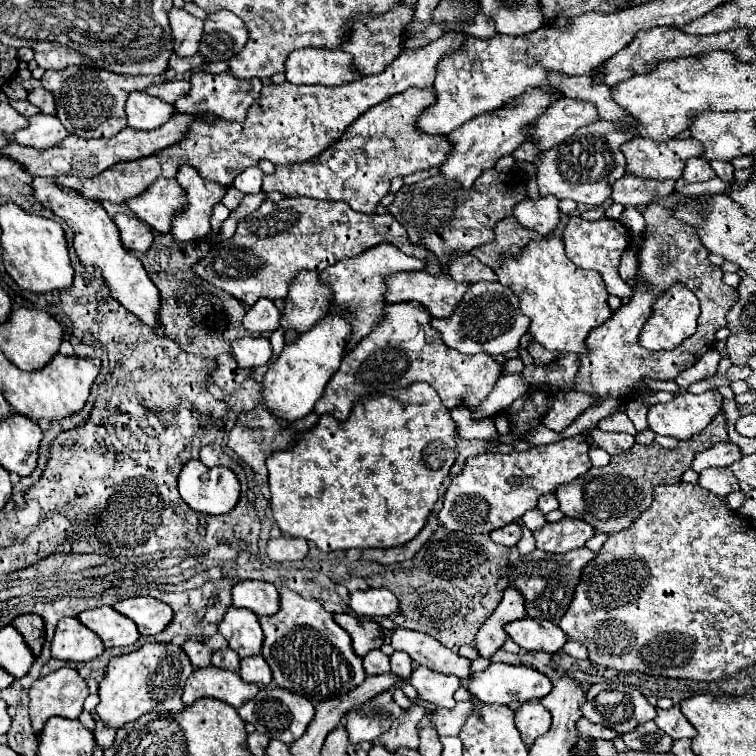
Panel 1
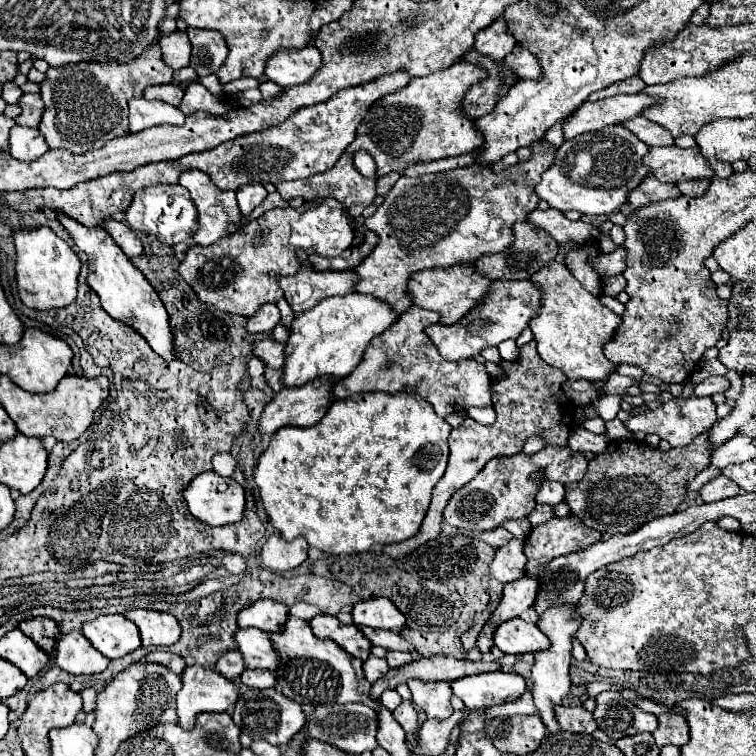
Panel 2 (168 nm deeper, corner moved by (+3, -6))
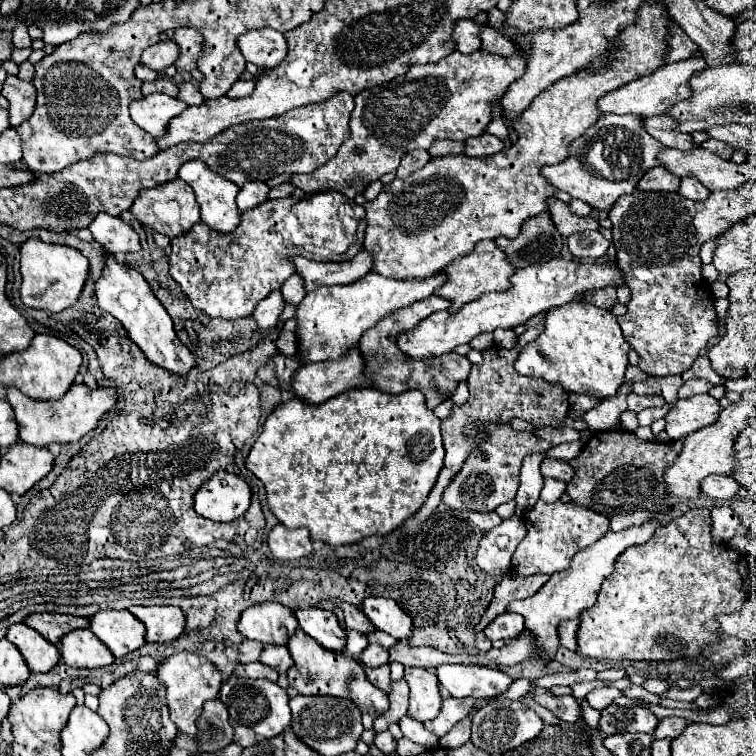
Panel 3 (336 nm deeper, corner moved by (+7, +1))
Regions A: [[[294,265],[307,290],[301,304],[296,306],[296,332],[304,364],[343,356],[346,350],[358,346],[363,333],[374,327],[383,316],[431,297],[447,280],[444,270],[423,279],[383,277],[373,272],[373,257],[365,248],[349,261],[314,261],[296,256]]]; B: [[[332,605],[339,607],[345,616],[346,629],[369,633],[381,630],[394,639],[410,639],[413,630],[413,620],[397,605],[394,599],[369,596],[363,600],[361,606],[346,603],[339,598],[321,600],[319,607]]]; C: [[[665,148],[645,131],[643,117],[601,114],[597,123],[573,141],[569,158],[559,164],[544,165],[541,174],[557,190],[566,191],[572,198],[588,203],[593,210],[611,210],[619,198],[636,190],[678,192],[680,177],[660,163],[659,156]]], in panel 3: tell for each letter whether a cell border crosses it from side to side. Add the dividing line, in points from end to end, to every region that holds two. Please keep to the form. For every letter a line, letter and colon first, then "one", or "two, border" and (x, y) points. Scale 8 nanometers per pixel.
A: two, border (372, 270), (369, 270), (361, 278), (348, 284), (322, 285), (312, 288), (307, 292)
B: two, border (360, 606), (359, 608), (376, 629)
C: two, border (661, 166), (653, 166), (639, 180), (636, 189)

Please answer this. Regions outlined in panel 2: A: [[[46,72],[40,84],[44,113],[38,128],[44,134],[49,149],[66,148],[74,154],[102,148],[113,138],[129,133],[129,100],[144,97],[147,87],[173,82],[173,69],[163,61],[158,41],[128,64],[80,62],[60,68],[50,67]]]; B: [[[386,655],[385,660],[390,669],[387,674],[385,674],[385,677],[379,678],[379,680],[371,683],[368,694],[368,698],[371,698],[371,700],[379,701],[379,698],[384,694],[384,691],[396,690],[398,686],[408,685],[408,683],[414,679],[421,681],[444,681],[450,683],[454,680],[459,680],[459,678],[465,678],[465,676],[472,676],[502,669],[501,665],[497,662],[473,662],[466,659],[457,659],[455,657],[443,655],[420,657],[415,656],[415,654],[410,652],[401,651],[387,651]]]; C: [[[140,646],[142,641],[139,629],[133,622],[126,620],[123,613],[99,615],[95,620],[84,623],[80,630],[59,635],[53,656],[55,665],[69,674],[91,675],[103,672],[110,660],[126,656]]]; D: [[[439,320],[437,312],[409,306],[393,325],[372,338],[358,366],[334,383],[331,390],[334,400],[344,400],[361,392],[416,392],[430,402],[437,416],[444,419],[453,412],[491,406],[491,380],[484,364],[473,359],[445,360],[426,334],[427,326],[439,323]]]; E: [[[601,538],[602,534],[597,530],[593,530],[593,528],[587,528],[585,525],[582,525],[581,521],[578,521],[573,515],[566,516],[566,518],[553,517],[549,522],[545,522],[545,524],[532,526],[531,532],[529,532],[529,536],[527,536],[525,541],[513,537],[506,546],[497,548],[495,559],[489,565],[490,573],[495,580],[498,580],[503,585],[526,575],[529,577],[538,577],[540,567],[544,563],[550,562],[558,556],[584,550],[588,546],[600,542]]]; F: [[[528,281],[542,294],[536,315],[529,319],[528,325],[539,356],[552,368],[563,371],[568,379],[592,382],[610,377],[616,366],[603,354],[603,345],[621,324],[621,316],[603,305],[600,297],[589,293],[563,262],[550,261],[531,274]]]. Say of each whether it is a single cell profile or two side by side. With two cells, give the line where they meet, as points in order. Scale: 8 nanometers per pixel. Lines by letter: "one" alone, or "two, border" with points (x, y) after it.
A: one
B: two, border (415, 656), (412, 661), (390, 669)
C: two, border (80, 630), (97, 650), (110, 659)
D: one
E: two, border (524, 541), (522, 553), (525, 556), (524, 572), (526, 574)
F: one

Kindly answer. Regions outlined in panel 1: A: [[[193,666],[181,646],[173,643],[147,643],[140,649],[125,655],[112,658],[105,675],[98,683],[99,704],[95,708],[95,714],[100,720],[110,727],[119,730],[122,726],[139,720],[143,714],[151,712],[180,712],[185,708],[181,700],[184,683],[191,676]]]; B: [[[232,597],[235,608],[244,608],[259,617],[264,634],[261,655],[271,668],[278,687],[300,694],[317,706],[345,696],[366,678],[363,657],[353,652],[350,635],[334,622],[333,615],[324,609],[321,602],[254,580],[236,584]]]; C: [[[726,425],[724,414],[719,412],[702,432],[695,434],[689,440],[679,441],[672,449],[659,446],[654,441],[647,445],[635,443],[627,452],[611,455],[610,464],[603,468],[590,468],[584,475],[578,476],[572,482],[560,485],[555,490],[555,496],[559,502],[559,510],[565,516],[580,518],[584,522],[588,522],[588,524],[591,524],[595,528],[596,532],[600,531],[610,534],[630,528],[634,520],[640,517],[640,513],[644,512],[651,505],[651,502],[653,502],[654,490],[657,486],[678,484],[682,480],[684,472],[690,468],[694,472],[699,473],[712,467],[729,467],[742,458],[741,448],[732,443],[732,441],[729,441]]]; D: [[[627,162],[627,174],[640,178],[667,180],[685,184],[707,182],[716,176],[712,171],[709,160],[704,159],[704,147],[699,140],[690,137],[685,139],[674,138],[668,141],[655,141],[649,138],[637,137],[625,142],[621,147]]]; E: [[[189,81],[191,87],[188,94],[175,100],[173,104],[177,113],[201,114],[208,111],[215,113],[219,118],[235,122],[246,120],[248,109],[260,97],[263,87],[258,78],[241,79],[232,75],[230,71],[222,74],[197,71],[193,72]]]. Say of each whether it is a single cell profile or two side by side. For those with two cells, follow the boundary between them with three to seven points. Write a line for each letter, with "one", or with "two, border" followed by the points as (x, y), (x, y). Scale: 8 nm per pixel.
A: one
B: two, border (279, 589), (279, 609), (271, 615), (258, 616)
C: two, border (728, 441), (717, 441), (702, 450), (691, 462), (691, 467)
D: two, border (702, 157), (692, 156), (685, 163), (680, 181)
E: one

